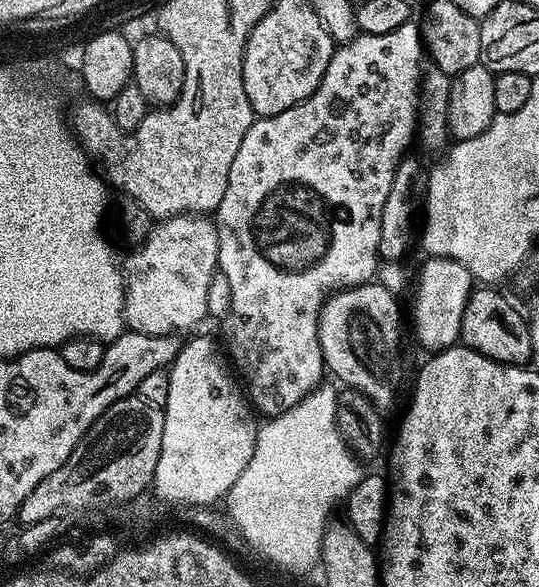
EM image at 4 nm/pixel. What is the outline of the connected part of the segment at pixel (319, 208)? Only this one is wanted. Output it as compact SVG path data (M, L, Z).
M410 22L399 26L399 30L391 30L391 34L370 36L358 34L349 44L334 47L331 62L327 62L327 70L323 74L323 82L319 82L315 94L291 106L291 110L283 110L283 114L254 119L247 134L243 134L243 142L235 154L235 162L231 162L231 174L227 178L227 194L223 194L223 202L219 202L215 213L219 244L217 267L220 272L227 274L227 282L231 286L231 311L220 321L222 336L220 339L250 405L262 417L277 416L281 412L291 410L291 406L295 406L307 393L322 383L321 375L326 375L327 369L317 333L321 307L334 292L340 292L342 288L353 288L356 284L367 284L374 279L373 256L378 255L379 218L383 214L383 202L387 202L391 182L395 178L395 169L412 149L409 147L412 146L416 136L429 148L444 149L445 140L450 139L447 122L450 83L450 77L430 60L429 53L425 51L425 44L421 40L420 27L416 23Z

